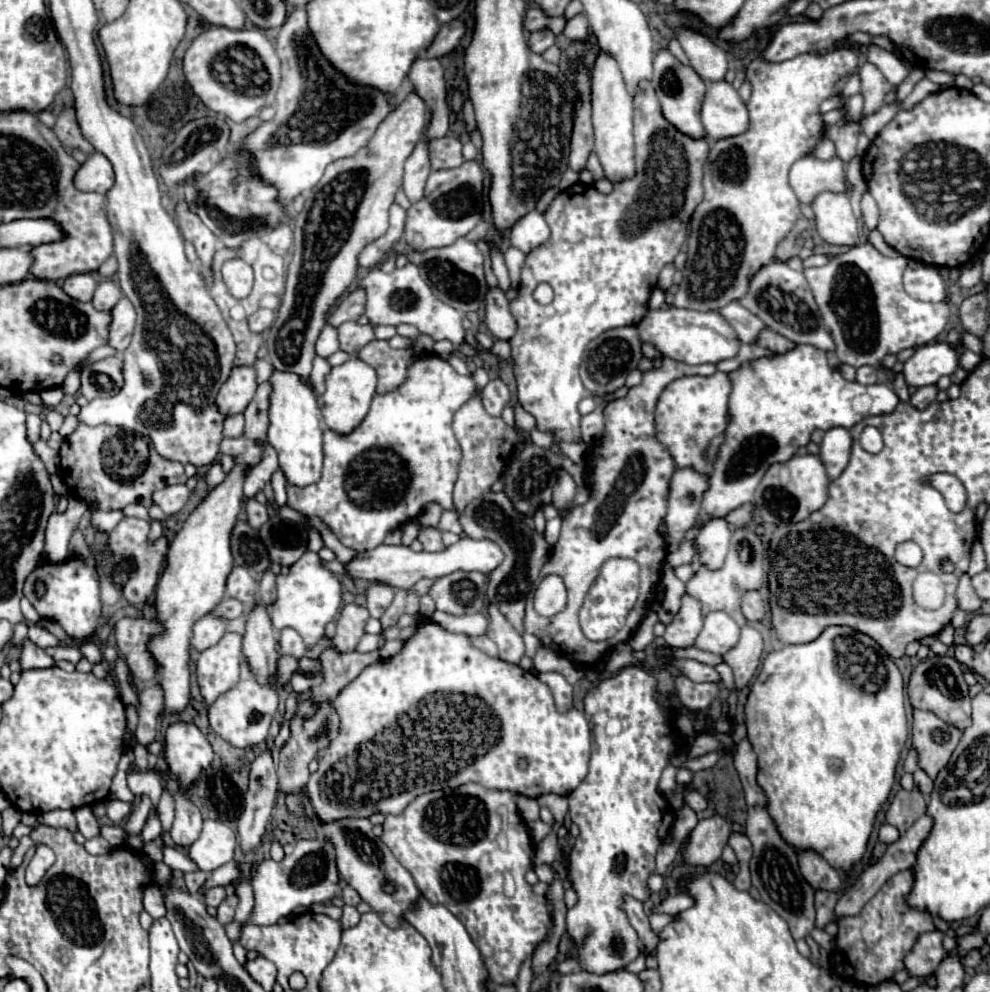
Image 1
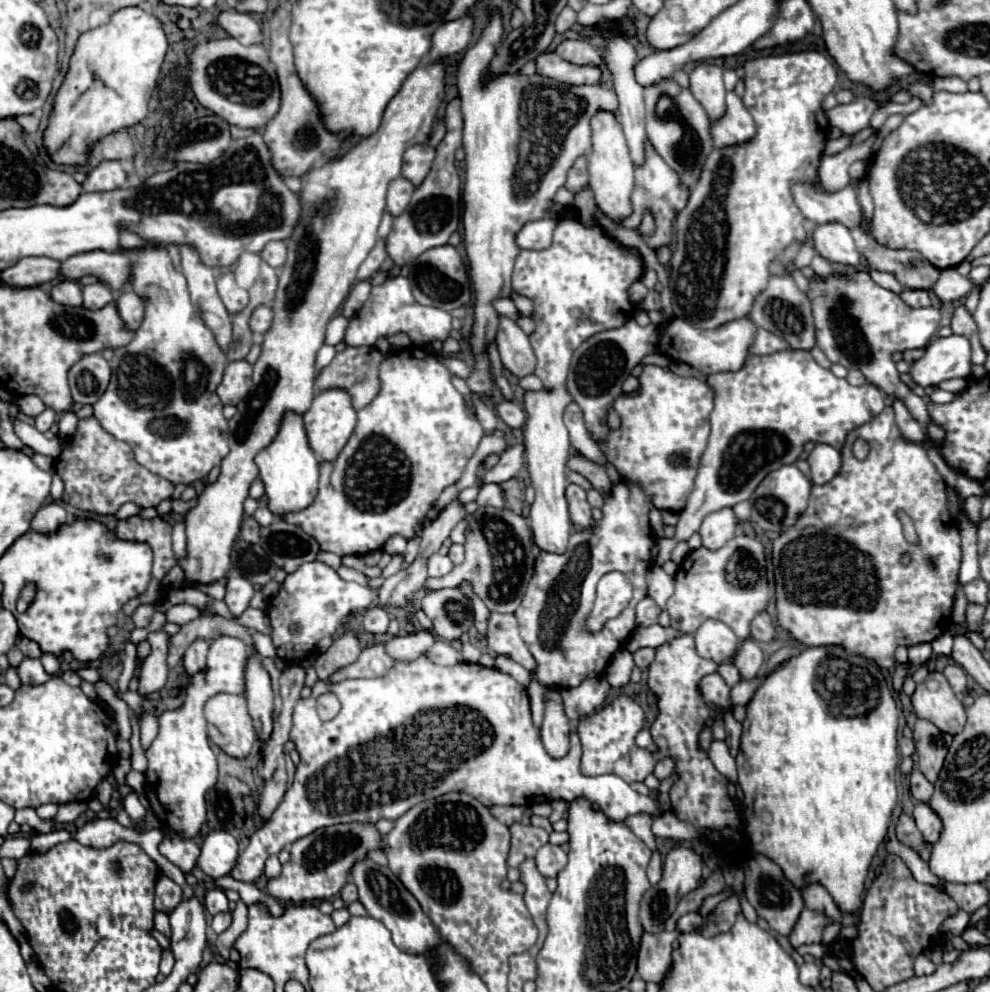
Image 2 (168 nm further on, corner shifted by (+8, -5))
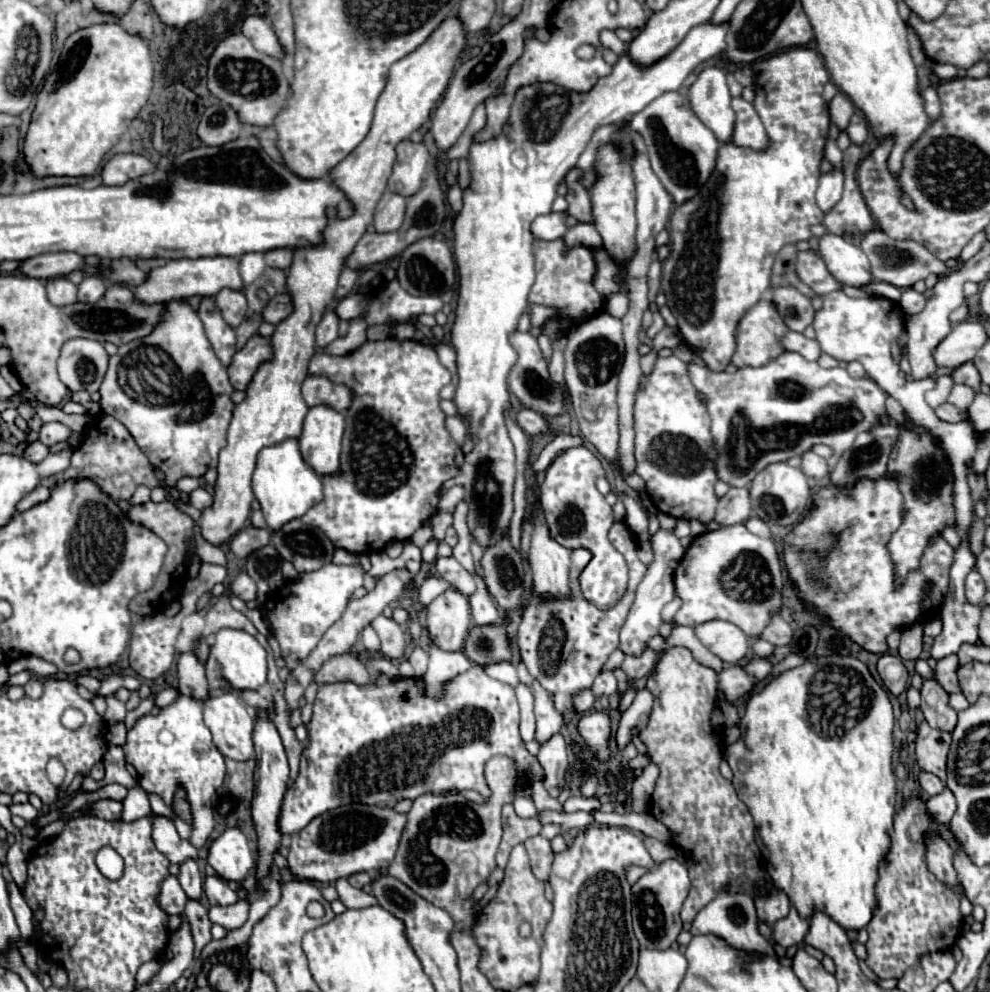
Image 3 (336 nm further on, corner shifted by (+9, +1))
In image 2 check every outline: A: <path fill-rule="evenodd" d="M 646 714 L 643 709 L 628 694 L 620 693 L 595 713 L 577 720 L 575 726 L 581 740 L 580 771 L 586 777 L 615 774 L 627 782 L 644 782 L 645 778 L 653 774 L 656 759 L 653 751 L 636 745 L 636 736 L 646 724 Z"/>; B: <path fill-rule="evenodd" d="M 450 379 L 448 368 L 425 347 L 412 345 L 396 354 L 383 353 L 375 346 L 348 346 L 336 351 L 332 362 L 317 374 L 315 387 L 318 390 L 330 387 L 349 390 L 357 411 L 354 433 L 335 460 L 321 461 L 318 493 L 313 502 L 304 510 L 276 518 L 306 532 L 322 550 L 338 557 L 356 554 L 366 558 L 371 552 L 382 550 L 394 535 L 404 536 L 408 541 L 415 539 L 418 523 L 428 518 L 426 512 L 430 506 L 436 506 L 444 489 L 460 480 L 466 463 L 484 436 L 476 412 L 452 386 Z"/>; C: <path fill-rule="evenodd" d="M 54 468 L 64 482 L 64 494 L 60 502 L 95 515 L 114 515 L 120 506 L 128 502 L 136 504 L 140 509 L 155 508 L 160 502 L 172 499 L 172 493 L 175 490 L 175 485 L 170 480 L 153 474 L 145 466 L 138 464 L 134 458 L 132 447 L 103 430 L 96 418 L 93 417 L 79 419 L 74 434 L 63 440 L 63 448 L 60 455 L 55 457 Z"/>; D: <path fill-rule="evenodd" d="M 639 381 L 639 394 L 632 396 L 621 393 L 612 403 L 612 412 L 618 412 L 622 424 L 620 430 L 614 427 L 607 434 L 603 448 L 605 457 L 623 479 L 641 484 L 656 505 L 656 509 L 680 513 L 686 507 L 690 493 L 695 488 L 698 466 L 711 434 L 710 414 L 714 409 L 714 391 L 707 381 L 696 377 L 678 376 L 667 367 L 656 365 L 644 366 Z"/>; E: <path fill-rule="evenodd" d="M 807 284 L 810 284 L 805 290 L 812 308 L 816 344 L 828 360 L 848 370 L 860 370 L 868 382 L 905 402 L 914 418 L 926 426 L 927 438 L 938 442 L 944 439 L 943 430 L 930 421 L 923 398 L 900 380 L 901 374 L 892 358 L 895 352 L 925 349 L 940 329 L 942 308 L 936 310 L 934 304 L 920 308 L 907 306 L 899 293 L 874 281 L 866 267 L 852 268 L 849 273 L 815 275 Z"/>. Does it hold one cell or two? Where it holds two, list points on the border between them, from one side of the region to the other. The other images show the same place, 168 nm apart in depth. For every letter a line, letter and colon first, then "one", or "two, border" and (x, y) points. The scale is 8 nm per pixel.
A: one
B: two, border (388, 353), (380, 365), (378, 375), (380, 386), (377, 394), (372, 401), (357, 411)
C: one
D: one
E: one

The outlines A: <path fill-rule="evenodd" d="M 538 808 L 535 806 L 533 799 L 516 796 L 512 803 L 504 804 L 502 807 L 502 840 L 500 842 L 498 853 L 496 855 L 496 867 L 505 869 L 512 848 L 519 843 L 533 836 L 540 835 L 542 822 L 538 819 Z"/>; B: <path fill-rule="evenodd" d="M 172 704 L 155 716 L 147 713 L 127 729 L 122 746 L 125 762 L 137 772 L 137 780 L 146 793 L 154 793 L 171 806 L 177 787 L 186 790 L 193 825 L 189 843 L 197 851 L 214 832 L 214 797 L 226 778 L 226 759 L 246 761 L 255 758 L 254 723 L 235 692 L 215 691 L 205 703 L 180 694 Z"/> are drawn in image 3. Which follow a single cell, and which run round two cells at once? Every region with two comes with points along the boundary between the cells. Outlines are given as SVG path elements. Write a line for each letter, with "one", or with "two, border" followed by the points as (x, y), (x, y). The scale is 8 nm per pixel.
A: two, border (512, 802), (513, 810), (520, 817), (537, 817)
B: two, border (203, 703), (201, 710), (203, 723), (210, 731), (212, 743), (225, 759)

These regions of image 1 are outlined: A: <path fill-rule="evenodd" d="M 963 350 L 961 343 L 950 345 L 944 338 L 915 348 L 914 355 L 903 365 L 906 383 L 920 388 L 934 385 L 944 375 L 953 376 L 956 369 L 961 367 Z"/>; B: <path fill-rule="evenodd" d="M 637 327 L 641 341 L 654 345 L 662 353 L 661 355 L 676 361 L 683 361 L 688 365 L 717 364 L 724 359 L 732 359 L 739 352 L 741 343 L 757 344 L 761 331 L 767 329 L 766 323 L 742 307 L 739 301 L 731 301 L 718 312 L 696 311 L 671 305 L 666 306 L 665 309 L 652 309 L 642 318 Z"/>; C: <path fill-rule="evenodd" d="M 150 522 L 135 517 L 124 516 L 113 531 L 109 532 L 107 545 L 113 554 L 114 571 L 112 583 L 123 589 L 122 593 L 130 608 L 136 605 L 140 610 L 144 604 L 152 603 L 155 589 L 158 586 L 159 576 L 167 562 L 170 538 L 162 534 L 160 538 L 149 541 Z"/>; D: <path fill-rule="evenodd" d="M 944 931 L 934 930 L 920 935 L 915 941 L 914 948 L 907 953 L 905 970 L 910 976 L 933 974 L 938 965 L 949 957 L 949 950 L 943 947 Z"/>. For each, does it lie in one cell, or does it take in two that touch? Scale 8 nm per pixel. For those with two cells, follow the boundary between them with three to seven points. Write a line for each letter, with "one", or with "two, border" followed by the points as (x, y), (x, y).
A: one
B: two, border (716, 312), (735, 330), (741, 342)
C: two, border (115, 562), (130, 556), (134, 560), (134, 569), (129, 574), (123, 588)
D: one

